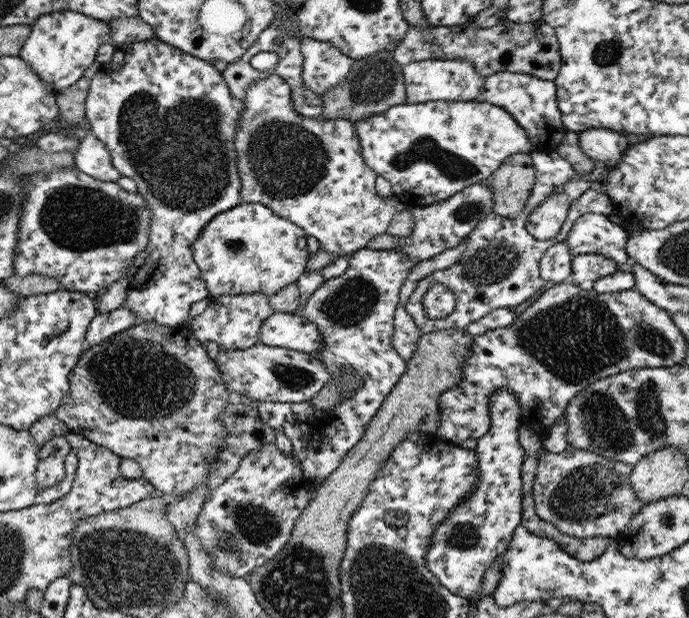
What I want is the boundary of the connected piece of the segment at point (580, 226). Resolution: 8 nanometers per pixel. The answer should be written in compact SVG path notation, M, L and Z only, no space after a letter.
M589 213L571 228L566 246L574 258L579 255L601 255L618 264L630 261L627 254L629 232L613 224L606 215Z

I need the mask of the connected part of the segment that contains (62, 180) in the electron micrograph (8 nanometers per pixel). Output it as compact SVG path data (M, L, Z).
M60 167L50 172L36 171L28 175L21 198L21 218L14 252L14 275L48 276L68 291L94 296L102 293L120 277L128 275L128 265L141 257L147 246L150 214L138 192L126 192L116 182L100 181L80 172L76 167Z

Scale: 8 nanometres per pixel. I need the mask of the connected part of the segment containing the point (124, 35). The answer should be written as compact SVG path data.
M138 15L134 17L118 17L106 22L110 26L110 30L112 30L111 43L130 44L140 42L140 40L157 38L154 27L146 23Z

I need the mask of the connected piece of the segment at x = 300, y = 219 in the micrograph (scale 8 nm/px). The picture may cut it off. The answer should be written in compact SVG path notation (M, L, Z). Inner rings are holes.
M278 75L252 81L246 87L246 99L240 106L240 123L236 129L236 164L241 181L241 203L263 204L281 218L304 229L307 236L314 236L319 249L338 257L366 249L368 242L386 232L398 211L405 206L396 198L377 196L377 174L364 162L362 146L355 124L346 119L312 119L302 117L292 105L290 85Z

